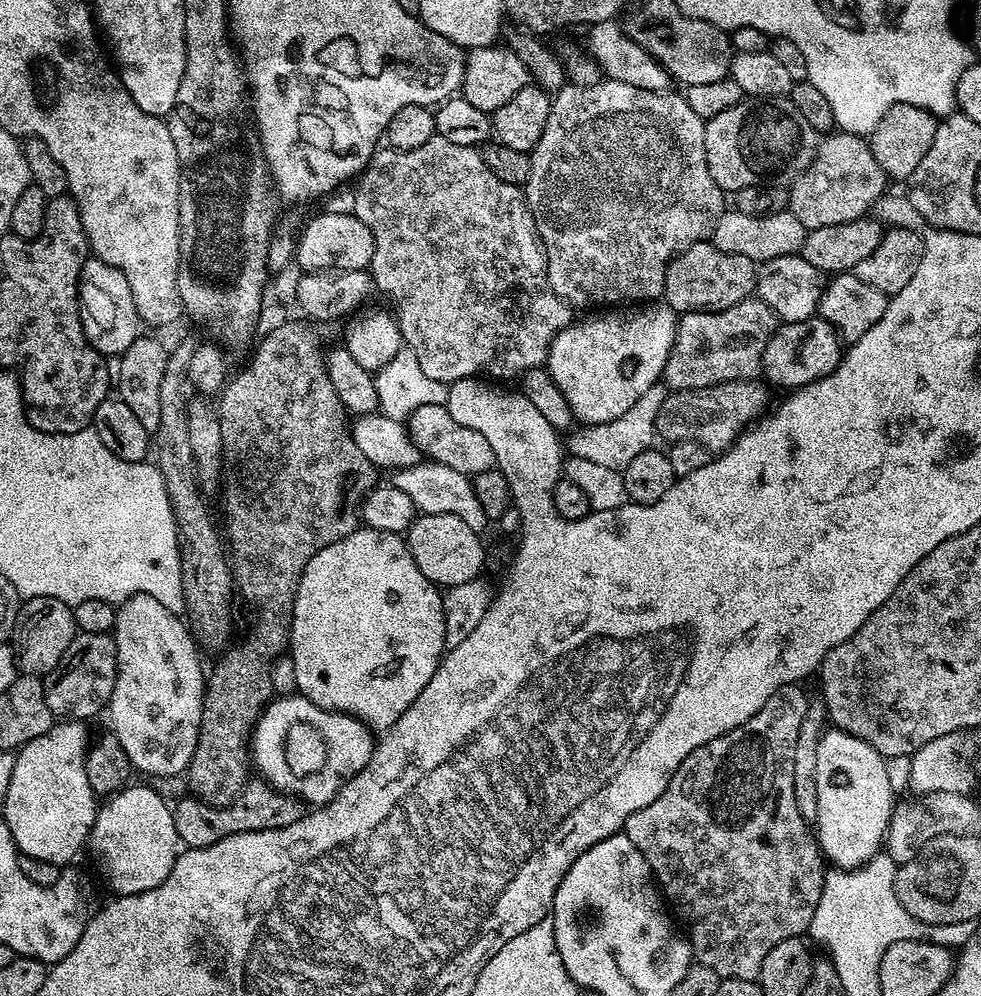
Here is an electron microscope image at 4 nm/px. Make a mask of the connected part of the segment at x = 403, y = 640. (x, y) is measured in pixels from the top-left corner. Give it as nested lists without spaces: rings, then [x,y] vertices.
[[[367,526],[357,527],[346,538],[326,546],[326,550],[318,550],[310,562],[306,562],[306,570],[300,579],[300,585],[294,598],[292,611],[292,635],[290,637],[290,655],[294,662],[294,678],[296,692],[304,696],[314,706],[325,708],[328,712],[347,712],[348,715],[358,718],[363,724],[373,730],[387,730],[418,698],[420,691],[434,678],[434,670],[438,670],[440,661],[444,659],[446,651],[446,618],[444,617],[443,595],[441,589],[427,580],[418,570],[414,558],[408,549],[408,541],[399,532],[383,532]]]

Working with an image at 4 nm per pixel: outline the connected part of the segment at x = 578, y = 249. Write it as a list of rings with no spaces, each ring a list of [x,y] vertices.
[[[601,78],[594,84],[568,82],[552,96],[550,118],[546,118],[546,130],[542,130],[538,146],[534,146],[530,153],[530,178],[527,184],[523,185],[523,189],[536,234],[540,237],[540,243],[544,245],[544,258],[548,262],[548,285],[552,287],[554,294],[558,294],[577,309],[588,308],[591,304],[620,306],[625,302],[659,301],[664,295],[668,264],[679,252],[684,252],[695,244],[705,243],[711,237],[718,218],[726,211],[726,194],[718,186],[718,182],[710,178],[710,166],[706,166],[706,121],[698,118],[694,110],[690,110],[683,95],[676,93],[675,96],[674,93],[672,90],[638,90],[638,86],[630,86],[621,80]]]

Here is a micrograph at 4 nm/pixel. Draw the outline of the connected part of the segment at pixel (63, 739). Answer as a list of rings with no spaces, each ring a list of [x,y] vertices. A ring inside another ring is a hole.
[[[56,722],[52,729],[30,743],[24,745],[15,753],[16,761],[10,778],[10,786],[2,797],[2,814],[6,818],[6,826],[16,844],[16,851],[21,857],[40,860],[42,863],[54,863],[68,866],[72,859],[89,843],[98,797],[92,791],[86,778],[86,758],[90,735],[83,723]]]

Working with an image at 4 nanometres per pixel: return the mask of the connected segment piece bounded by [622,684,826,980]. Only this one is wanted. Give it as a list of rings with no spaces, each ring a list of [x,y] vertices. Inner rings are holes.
[[[795,684],[779,688],[742,727],[698,746],[678,766],[680,776],[670,778],[668,796],[660,804],[650,802],[652,808],[644,808],[640,824],[628,820],[622,829],[642,850],[663,899],[674,912],[676,907],[682,924],[684,919],[695,959],[725,980],[756,980],[766,954],[778,942],[807,933],[818,898],[822,898],[826,857],[794,796],[794,746],[810,703],[802,689]]]

